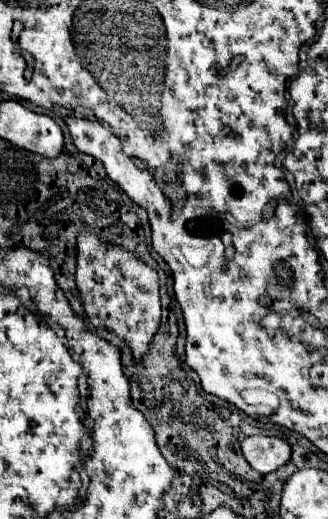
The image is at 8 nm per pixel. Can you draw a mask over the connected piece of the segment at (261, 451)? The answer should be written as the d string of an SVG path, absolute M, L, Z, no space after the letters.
M248 436L242 440L246 462L260 474L270 474L290 460L290 446L280 438Z

